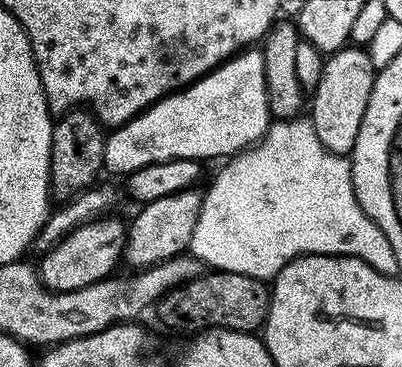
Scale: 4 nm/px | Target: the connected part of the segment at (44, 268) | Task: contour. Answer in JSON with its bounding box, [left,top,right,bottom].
[38,215,125,293]

